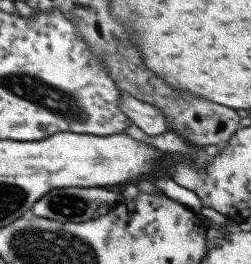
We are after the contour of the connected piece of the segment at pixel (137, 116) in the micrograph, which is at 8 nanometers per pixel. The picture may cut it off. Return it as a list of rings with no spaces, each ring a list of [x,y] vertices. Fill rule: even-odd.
[[[121,92],[119,106],[121,112],[132,120],[132,124],[138,126],[145,134],[157,136],[171,130],[170,122],[161,114],[159,108],[140,102],[128,93]]]

